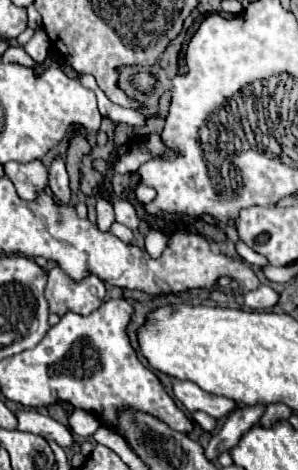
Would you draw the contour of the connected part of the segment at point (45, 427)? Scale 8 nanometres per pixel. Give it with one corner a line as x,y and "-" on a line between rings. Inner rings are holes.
22,410
16,416
18,416
18,430
22,432
32,432
32,434
50,438
58,442
62,448
68,448
74,444
72,432
64,424
56,422
46,414
40,414
38,410

